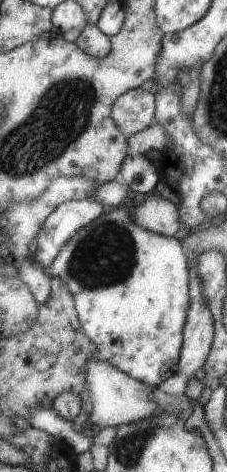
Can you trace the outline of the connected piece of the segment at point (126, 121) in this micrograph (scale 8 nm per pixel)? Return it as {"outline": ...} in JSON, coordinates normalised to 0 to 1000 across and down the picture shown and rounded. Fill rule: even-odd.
{"outline":[[[604,186],[515,212],[493,248],[559,294],[687,265],[687,210],[683,193]]]}

